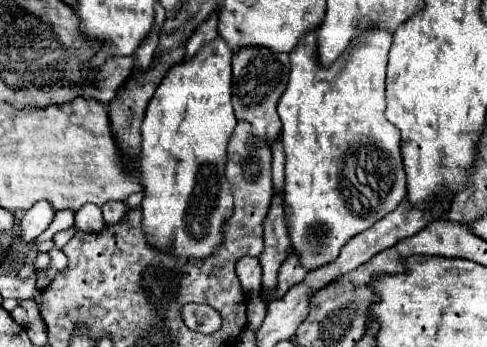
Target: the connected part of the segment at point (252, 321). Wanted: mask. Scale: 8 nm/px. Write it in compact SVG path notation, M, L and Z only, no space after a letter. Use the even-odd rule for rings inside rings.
M259 296L249 298L249 302L247 302L247 326L253 328L253 330L257 330L261 326L263 318L265 318L265 312L267 312L267 308L261 302Z

